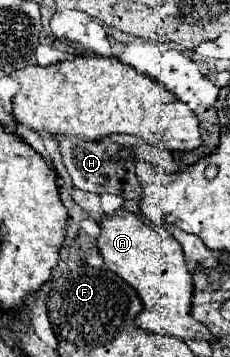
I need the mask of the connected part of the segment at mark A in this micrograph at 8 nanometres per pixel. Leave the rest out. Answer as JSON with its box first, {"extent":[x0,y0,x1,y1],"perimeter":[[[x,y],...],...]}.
{"extent":[97,209,213,341],"perimeter":[[[117,209],[113,215],[105,215],[99,223],[101,235],[97,237],[97,247],[105,259],[105,265],[115,271],[121,279],[131,283],[143,301],[143,311],[137,317],[137,325],[165,335],[175,335],[179,339],[201,337],[213,341],[211,331],[189,313],[193,297],[193,281],[187,271],[181,245],[163,227],[145,225],[137,215],[127,209]]]}

